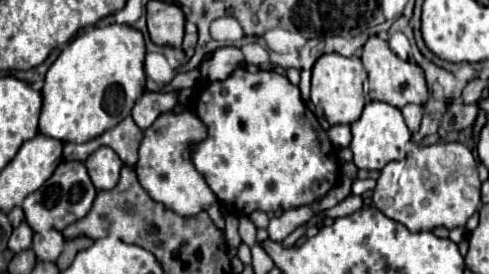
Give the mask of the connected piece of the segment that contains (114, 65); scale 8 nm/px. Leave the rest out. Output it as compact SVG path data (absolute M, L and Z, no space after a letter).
M112 23L104 29L92 27L72 39L46 73L40 133L64 143L84 143L118 125L146 91L144 55L144 35L130 25Z

